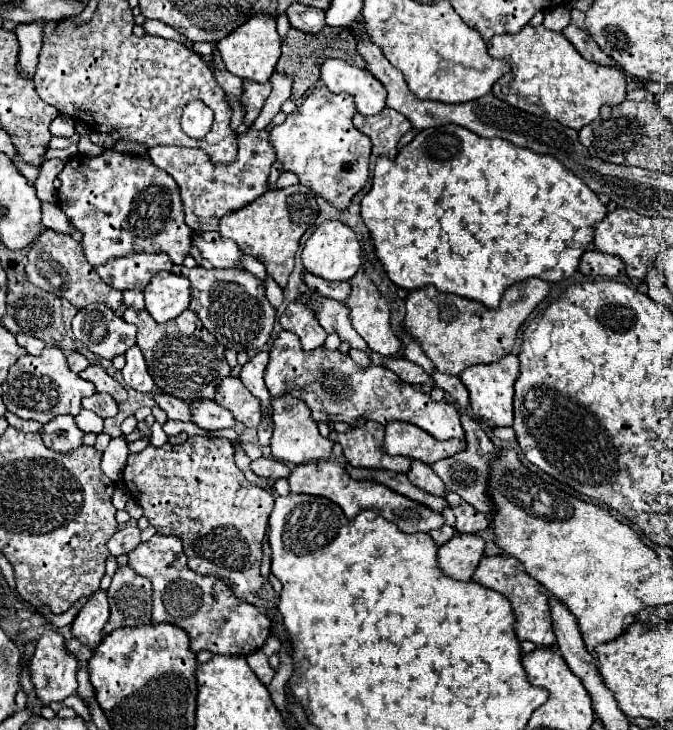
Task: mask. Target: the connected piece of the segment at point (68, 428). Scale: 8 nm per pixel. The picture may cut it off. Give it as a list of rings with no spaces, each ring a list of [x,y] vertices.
[[[66,415],[66,417],[54,417],[50,423],[46,423],[40,431],[40,437],[46,443],[46,447],[58,453],[68,453],[82,445],[84,433],[76,427],[74,417]]]

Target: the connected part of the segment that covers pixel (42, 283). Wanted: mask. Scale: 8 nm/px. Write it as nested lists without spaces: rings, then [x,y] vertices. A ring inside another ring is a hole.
[[[46,229],[42,235],[36,237],[30,253],[28,253],[28,265],[26,265],[28,281],[36,287],[50,291],[58,297],[68,299],[76,309],[82,309],[90,303],[104,303],[112,311],[116,311],[122,305],[122,291],[106,285],[98,273],[94,273],[94,267],[86,261],[82,253],[82,243],[74,241],[72,235],[62,235]]]

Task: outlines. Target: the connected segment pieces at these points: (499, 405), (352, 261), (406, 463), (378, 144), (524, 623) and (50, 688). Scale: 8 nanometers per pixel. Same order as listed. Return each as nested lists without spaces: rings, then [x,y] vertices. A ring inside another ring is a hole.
[[[506,355],[502,361],[488,363],[488,365],[472,365],[466,371],[460,373],[462,383],[466,385],[470,393],[470,409],[472,415],[488,425],[488,427],[504,427],[512,425],[514,413],[512,413],[512,399],[514,399],[514,381],[518,377],[518,357]]]
[[[326,221],[322,223],[314,235],[304,243],[304,249],[302,249],[302,265],[304,265],[304,271],[312,273],[312,275],[318,275],[326,281],[348,281],[356,275],[356,271],[360,269],[362,265],[362,249],[360,249],[360,243],[354,235],[354,231],[346,225],[342,225],[340,221]]]
[[[366,421],[362,427],[354,427],[346,433],[332,431],[330,439],[342,445],[342,453],[352,467],[368,469],[386,469],[396,473],[408,473],[412,459],[392,457],[382,449],[384,443],[384,425]]]
[[[384,107],[374,117],[364,117],[364,115],[356,113],[354,127],[370,137],[374,155],[386,155],[386,157],[394,159],[396,145],[402,139],[402,135],[412,129],[412,123],[406,121],[402,113],[398,113],[390,107]]]
[[[496,555],[496,557],[484,557],[474,575],[472,575],[472,581],[484,585],[484,587],[490,587],[498,593],[502,593],[510,603],[512,603],[512,613],[516,617],[514,621],[514,631],[518,635],[520,641],[532,641],[536,643],[538,647],[552,647],[556,643],[556,635],[554,635],[554,629],[552,629],[552,613],[550,613],[550,605],[548,605],[548,597],[546,597],[546,591],[544,587],[534,579],[530,577],[522,563],[510,555]]]
[[[46,631],[42,635],[42,639],[36,645],[36,651],[30,659],[28,671],[30,671],[30,679],[34,683],[34,693],[36,697],[44,703],[60,703],[66,697],[74,695],[78,689],[78,681],[76,681],[76,669],[78,669],[78,659],[68,655],[68,651],[64,649],[64,637],[56,631]]]

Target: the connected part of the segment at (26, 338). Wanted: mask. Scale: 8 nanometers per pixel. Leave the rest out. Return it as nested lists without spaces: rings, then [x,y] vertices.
[[[16,335],[16,341],[18,341],[18,345],[22,345],[30,355],[40,355],[42,349],[44,349],[44,343],[42,343],[38,337],[32,337],[32,335]]]

